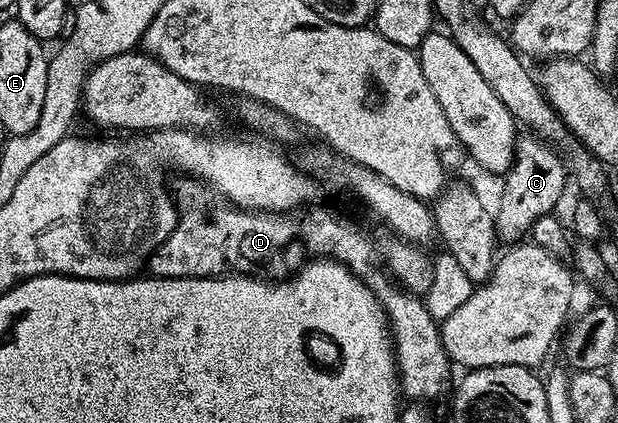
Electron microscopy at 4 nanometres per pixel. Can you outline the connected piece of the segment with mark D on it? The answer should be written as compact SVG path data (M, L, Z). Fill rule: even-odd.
M178 178L172 184L172 199L178 209L178 224L170 237L150 255L151 276L208 278L231 274L257 274L271 282L294 275L311 258L333 258L359 276L378 297L386 311L398 361L400 392L407 401L434 400L446 388L452 361L442 346L439 321L426 309L425 299L406 291L383 269L380 252L354 224L330 208L303 206L292 212L251 212L237 208L208 184L193 178Z

